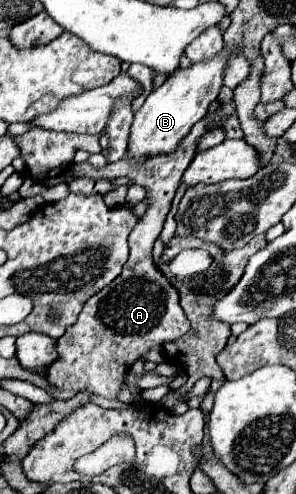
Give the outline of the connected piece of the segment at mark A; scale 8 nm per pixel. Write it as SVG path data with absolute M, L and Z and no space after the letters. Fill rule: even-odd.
M222 103L218 111L208 113L204 119L200 119L188 137L180 143L180 149L176 153L168 153L166 157L150 157L142 161L124 161L120 159L116 165L104 165L104 167L92 167L88 161L74 163L70 169L70 177L86 177L86 179L114 179L128 177L134 183L142 185L146 189L148 209L132 229L128 243L130 243L130 257L122 269L122 273L104 289L100 289L92 299L86 301L78 321L66 329L66 333L58 339L58 353L60 359L52 369L48 369L48 383L62 391L74 391L74 393L90 393L90 395L102 395L106 399L116 399L120 389L124 387L124 375L132 367L132 363L142 357L148 349L164 345L164 341L172 341L176 337L182 337L190 329L190 321L184 315L178 293L170 285L170 281L156 269L152 261L152 245L156 237L162 231L164 219L170 211L174 193L180 185L180 179L188 165L192 163L194 155L198 153L198 141L200 137L220 127L224 119L236 113L236 103Z

